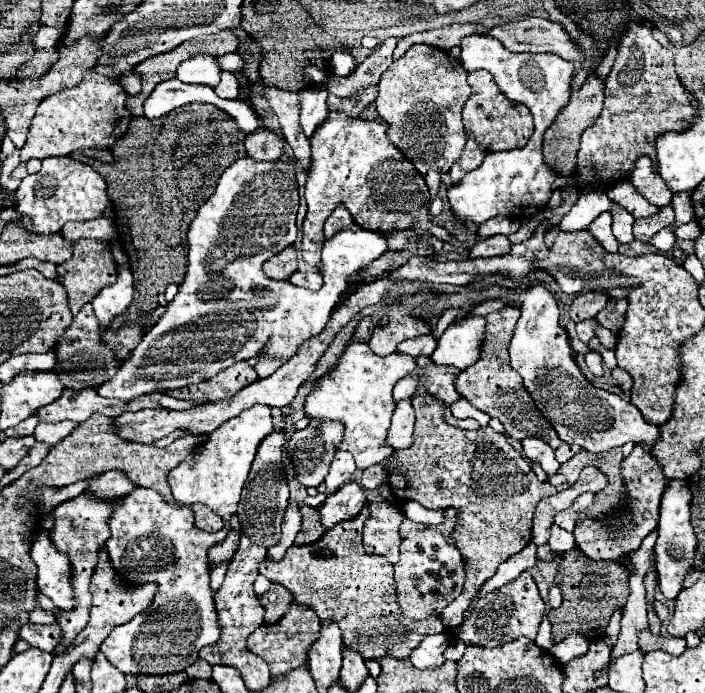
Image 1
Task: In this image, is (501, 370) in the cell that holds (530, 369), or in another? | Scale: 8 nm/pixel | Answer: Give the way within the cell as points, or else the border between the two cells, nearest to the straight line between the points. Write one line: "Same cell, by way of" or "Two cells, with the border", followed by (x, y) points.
Two cells, with the border (520, 315), (514, 335), (508, 346), (510, 364), (517, 373), (521, 374), (525, 389), (533, 398), (541, 415), (549, 421)

